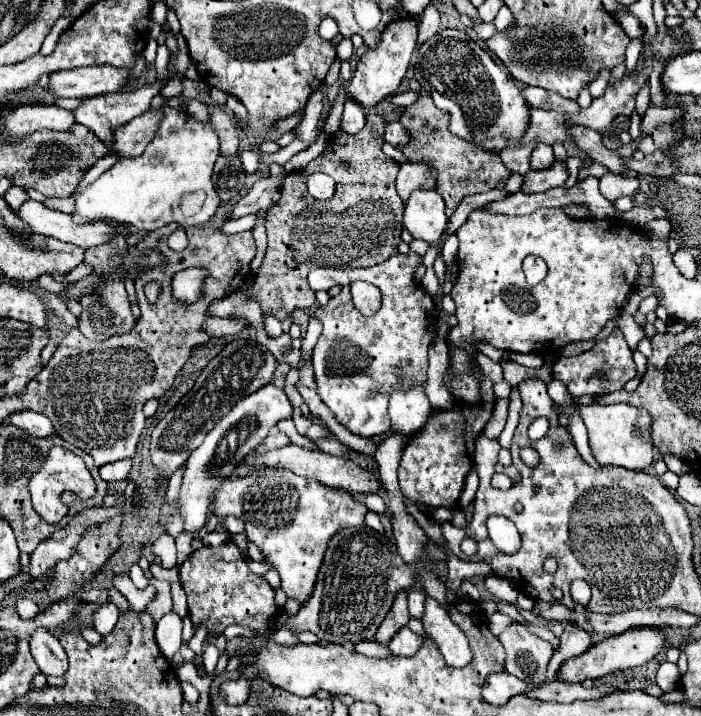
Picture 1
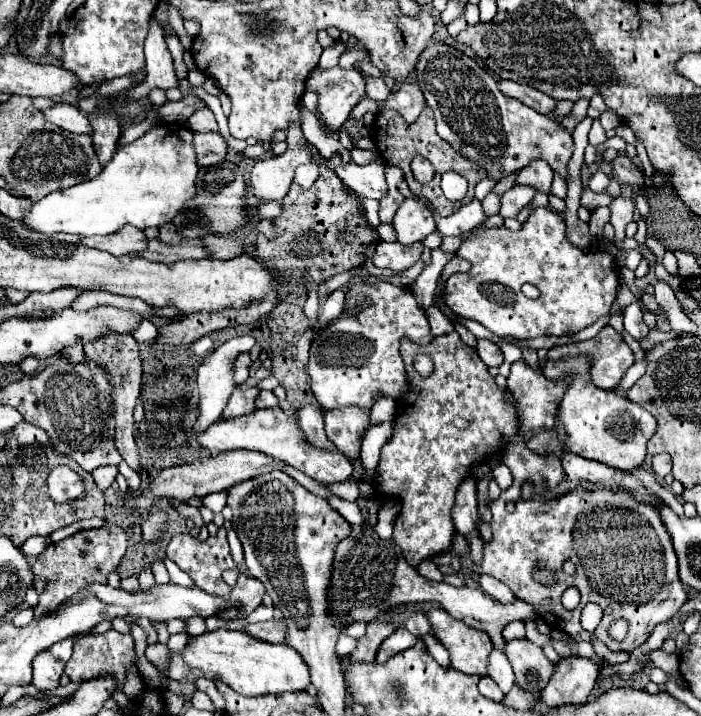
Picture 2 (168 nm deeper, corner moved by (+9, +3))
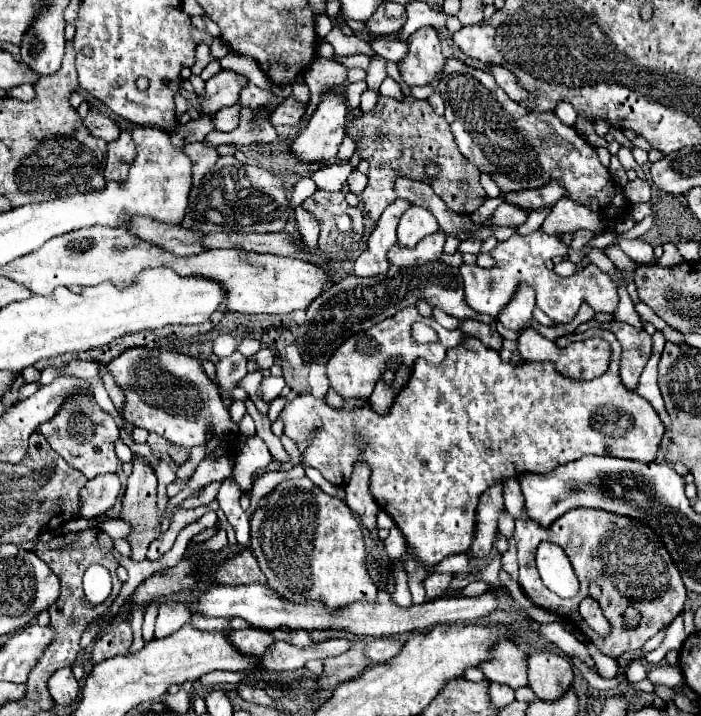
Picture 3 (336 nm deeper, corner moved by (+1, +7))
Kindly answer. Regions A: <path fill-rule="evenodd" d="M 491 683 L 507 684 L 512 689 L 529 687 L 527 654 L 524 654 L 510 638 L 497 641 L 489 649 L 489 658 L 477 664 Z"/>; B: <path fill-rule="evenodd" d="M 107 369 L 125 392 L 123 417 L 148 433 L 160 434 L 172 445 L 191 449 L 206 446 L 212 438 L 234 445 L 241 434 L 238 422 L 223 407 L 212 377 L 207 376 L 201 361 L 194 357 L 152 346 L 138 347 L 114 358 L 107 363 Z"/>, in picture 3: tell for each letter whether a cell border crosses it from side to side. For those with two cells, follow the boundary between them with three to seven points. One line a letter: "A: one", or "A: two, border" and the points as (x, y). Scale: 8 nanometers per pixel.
A: one
B: one

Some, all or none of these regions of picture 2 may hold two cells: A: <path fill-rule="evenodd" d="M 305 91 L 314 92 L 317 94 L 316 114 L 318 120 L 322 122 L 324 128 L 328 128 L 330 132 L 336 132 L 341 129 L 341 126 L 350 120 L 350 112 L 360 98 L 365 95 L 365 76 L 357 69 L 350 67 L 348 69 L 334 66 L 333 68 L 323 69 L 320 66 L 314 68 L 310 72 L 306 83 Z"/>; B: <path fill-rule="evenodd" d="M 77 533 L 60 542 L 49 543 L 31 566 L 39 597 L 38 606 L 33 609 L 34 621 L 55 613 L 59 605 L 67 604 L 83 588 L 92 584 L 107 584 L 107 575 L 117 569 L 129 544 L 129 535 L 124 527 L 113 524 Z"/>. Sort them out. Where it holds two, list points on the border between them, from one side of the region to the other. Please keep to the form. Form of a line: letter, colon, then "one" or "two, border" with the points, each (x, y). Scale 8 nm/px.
A: one
B: one

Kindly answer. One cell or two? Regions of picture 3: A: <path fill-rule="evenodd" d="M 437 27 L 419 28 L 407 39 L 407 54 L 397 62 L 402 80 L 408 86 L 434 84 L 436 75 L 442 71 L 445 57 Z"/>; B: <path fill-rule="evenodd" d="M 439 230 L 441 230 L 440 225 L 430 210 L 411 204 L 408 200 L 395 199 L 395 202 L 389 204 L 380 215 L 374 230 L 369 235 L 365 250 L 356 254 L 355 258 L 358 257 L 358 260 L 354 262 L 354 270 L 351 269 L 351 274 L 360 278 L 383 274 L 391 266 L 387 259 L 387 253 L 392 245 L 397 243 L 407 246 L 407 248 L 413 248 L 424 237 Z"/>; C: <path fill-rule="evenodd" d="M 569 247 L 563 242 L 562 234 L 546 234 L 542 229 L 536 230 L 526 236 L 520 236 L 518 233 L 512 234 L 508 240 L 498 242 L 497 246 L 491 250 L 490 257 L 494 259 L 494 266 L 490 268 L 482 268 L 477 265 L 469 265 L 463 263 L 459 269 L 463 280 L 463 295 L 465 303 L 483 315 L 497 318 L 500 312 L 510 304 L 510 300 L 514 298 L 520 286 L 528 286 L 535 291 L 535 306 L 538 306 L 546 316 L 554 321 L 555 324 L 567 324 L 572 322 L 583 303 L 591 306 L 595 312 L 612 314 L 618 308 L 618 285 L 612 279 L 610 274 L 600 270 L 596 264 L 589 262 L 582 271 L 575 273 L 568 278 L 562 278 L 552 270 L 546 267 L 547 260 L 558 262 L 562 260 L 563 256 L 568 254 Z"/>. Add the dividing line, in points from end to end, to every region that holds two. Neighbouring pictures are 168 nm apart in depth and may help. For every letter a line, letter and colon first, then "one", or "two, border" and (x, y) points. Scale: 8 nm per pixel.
A: one
B: two, border (411, 205), (399, 217), (396, 226), (397, 242)
C: one

